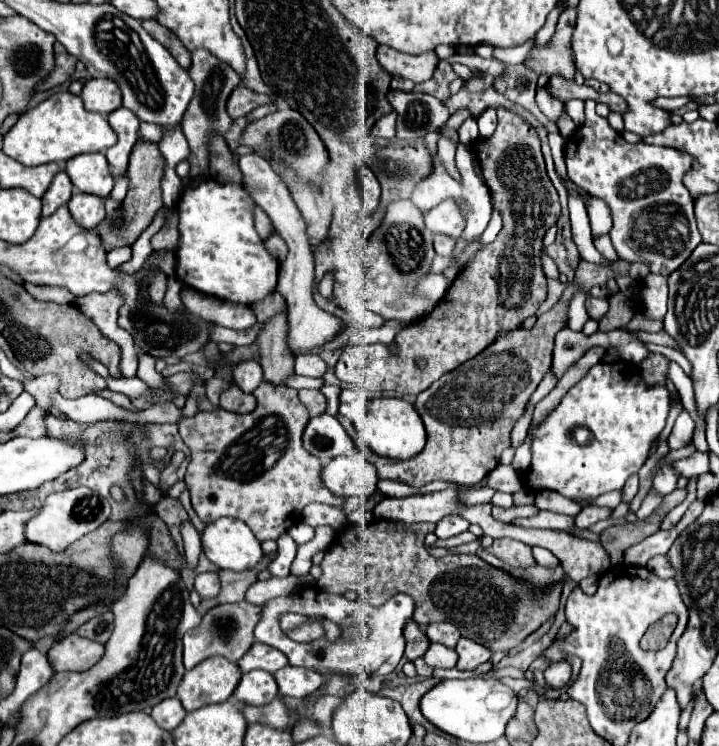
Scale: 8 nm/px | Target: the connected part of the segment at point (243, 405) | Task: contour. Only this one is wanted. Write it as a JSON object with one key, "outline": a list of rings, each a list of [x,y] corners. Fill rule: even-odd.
{"outline":[[[232,384],[226,392],[222,392],[220,396],[220,408],[228,410],[228,412],[236,412],[236,414],[248,414],[252,412],[256,406],[256,398],[254,394],[246,394],[242,392],[236,384]]]}

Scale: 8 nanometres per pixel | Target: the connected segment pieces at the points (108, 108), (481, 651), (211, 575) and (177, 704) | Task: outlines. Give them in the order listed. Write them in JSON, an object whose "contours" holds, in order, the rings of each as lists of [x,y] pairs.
{"contours":[[[[88,80],[80,96],[84,100],[86,110],[98,112],[102,116],[108,116],[122,106],[120,88],[112,80]]],[[[460,638],[458,644],[456,644],[456,652],[458,652],[458,664],[456,668],[458,670],[474,670],[478,668],[480,664],[488,662],[490,660],[490,650],[468,640],[468,638]]],[[[202,572],[196,576],[194,588],[198,590],[200,598],[212,598],[220,590],[220,578],[216,572]]],[[[168,698],[152,708],[152,718],[164,730],[174,730],[186,716],[186,710],[178,698]]]]}

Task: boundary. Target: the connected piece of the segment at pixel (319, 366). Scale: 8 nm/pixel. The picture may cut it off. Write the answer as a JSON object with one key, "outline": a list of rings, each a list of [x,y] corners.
{"outline":[[[300,354],[300,356],[296,356],[296,366],[294,366],[296,374],[320,378],[324,374],[324,370],[326,370],[326,364],[318,354]]]}

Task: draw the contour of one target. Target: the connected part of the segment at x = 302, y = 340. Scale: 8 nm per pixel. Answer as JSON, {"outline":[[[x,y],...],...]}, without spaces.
{"outline":[[[244,154],[238,158],[238,162],[240,162],[240,170],[244,174],[244,182],[242,182],[244,188],[252,194],[254,202],[268,214],[276,234],[280,234],[288,244],[288,256],[280,266],[276,290],[284,296],[284,300],[288,304],[288,344],[290,344],[290,350],[294,352],[294,350],[302,350],[302,348],[320,346],[320,344],[332,340],[342,330],[342,322],[336,316],[320,310],[314,304],[314,298],[312,298],[314,254],[312,254],[312,246],[308,242],[304,218],[302,218],[300,210],[296,208],[282,178],[272,170],[272,166],[262,156]]]}

